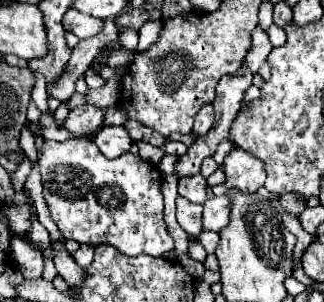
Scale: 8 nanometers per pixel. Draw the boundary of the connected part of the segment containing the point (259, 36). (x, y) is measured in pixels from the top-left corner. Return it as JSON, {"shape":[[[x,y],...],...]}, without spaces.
{"shape":[[[255,27],[253,35],[251,35],[251,49],[249,49],[247,57],[245,57],[245,65],[251,69],[251,73],[259,71],[259,67],[265,63],[271,49],[273,49],[273,45],[269,43],[267,35],[259,27]]]}

